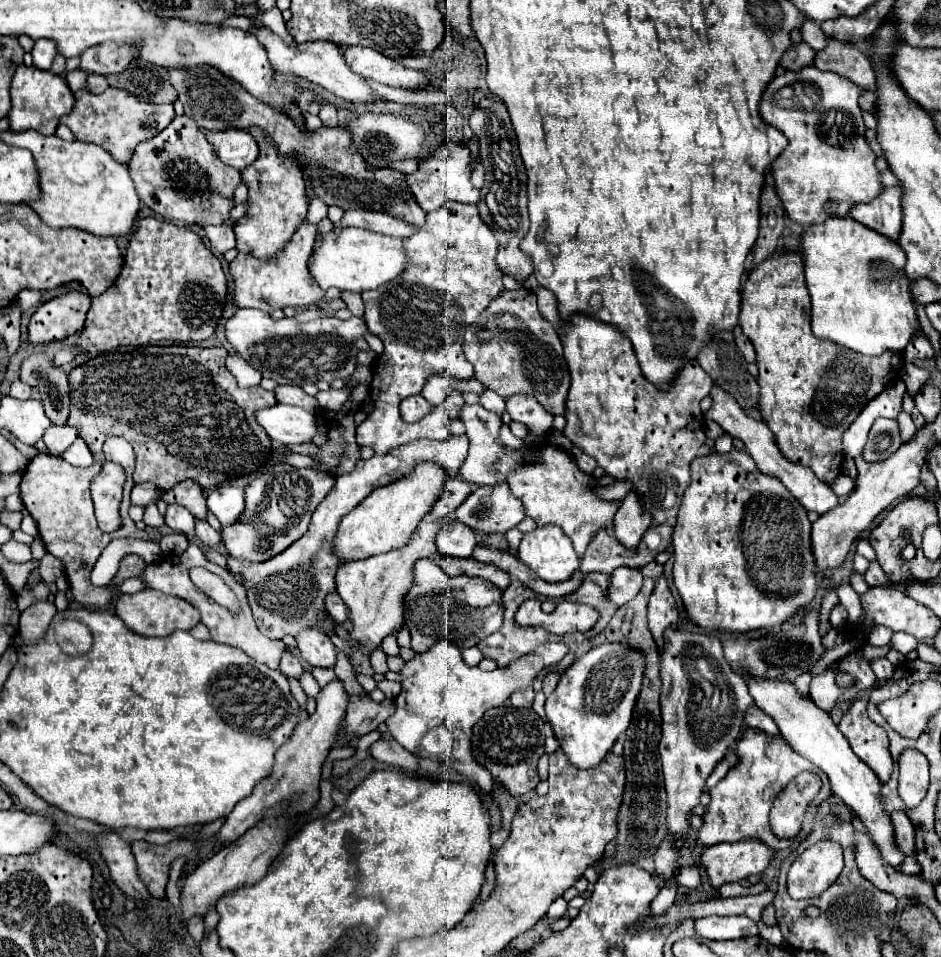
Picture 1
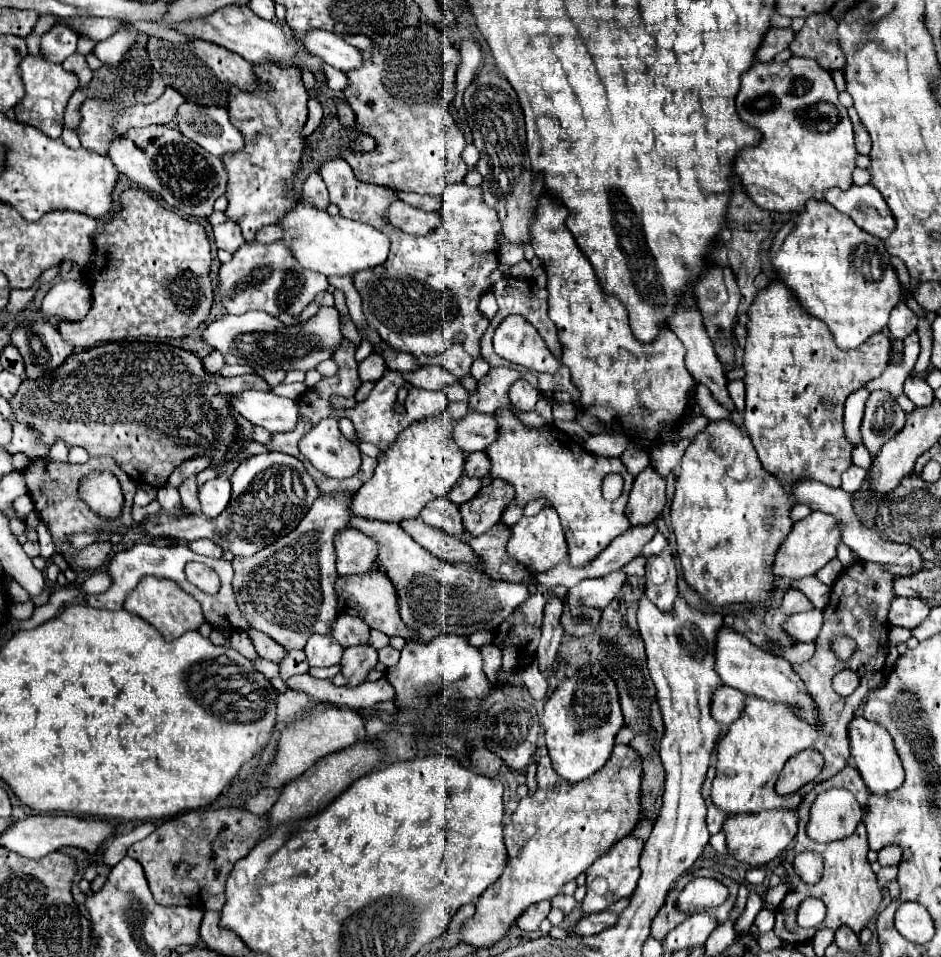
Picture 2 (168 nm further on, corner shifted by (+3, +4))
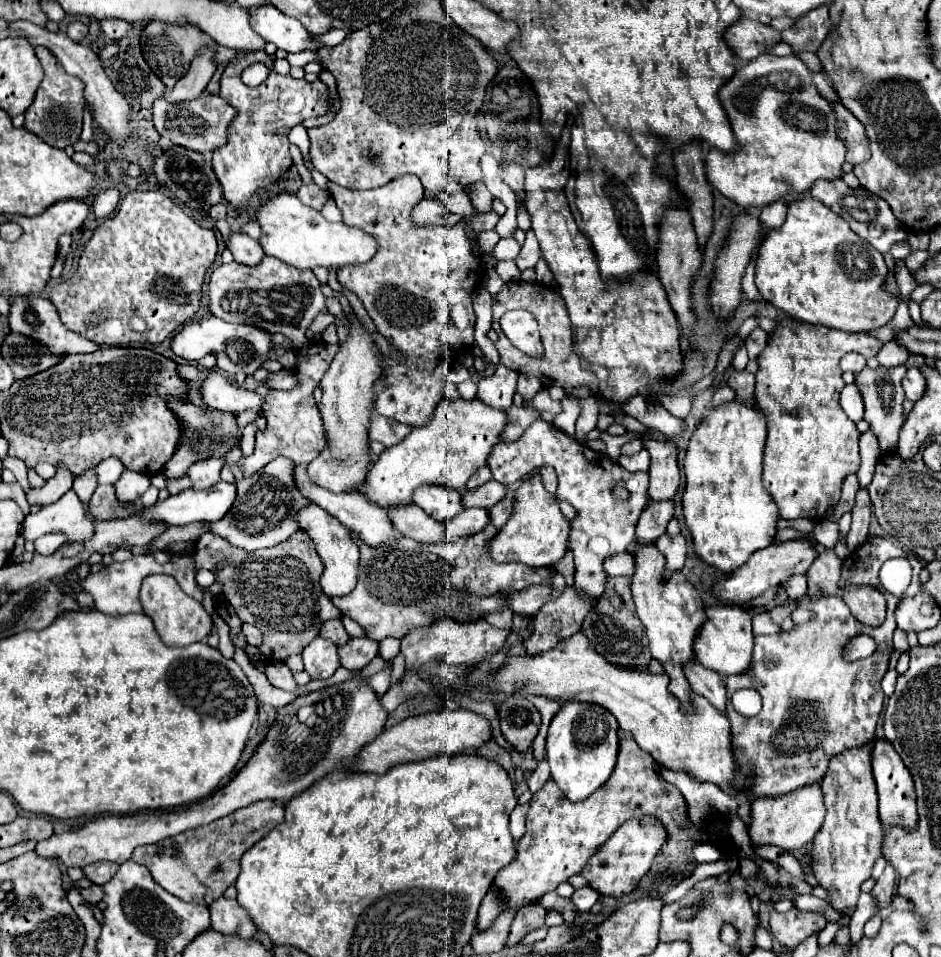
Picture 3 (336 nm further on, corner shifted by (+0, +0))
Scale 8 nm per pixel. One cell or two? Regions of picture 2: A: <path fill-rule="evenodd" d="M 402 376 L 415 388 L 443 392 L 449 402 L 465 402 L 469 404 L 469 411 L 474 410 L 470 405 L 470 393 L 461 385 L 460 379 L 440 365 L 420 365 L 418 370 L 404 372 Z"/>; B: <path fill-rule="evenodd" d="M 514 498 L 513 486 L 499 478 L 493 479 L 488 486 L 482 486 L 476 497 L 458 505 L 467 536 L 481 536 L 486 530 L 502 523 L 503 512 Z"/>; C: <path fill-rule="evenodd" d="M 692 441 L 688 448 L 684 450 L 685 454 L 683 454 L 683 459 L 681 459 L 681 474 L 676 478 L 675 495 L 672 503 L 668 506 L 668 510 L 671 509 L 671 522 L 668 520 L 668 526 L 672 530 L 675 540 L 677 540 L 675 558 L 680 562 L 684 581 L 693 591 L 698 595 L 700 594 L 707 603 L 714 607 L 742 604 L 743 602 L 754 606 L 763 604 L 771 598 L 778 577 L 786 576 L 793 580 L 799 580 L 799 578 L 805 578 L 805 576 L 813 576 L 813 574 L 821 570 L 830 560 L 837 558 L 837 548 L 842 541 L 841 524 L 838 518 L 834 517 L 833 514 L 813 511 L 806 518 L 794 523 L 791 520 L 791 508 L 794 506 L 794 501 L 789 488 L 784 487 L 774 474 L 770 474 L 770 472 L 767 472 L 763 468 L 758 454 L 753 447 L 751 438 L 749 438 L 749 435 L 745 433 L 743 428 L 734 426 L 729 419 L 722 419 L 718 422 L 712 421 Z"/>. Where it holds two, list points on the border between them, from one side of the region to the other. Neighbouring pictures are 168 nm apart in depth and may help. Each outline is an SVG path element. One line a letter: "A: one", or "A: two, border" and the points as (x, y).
A: one
B: one
C: two, border (794, 523), (774, 555), (772, 572), (777, 577)

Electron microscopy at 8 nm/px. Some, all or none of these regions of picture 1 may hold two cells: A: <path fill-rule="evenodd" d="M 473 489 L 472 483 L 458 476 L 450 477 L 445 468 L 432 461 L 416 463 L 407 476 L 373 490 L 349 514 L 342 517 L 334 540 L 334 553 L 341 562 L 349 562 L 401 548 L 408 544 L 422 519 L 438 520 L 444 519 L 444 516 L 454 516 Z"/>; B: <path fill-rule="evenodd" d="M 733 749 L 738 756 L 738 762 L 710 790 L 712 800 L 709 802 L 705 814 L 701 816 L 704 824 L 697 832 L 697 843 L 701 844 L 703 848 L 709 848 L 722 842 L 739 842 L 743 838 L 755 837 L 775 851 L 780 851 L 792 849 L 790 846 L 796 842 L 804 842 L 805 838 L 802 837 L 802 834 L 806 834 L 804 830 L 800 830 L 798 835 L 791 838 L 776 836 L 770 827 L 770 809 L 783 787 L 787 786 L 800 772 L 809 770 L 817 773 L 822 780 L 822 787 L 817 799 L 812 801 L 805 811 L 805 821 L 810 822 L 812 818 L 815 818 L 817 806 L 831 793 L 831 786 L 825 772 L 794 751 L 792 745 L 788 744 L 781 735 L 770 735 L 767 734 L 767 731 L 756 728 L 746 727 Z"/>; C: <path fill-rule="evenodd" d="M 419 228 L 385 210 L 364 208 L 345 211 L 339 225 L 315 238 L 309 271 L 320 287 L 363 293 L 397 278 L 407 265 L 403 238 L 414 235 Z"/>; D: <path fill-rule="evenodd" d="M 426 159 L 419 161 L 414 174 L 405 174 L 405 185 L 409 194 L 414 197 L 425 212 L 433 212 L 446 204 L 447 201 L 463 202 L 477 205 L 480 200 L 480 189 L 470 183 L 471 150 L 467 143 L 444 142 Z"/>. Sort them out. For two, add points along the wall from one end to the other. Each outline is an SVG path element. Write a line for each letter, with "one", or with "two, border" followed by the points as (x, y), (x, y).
A: two, border (451, 477), (445, 483), (443, 491), (431, 506), (428, 517)
B: one
C: two, border (339, 225), (363, 227), (371, 231), (378, 231), (402, 238)
D: one

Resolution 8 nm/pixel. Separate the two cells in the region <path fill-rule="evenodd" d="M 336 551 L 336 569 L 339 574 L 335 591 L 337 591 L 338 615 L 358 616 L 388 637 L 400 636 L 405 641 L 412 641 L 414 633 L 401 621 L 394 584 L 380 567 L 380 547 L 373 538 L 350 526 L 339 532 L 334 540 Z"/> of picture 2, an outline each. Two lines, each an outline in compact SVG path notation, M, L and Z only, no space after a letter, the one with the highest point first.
M352 526L337 534L334 546L339 577L362 575L380 567L378 542Z
M374 567L362 575L342 576L337 579L338 615L358 616L368 624L369 628L377 630L388 637L400 636L405 641L412 641L414 633L401 621L394 584L381 567Z

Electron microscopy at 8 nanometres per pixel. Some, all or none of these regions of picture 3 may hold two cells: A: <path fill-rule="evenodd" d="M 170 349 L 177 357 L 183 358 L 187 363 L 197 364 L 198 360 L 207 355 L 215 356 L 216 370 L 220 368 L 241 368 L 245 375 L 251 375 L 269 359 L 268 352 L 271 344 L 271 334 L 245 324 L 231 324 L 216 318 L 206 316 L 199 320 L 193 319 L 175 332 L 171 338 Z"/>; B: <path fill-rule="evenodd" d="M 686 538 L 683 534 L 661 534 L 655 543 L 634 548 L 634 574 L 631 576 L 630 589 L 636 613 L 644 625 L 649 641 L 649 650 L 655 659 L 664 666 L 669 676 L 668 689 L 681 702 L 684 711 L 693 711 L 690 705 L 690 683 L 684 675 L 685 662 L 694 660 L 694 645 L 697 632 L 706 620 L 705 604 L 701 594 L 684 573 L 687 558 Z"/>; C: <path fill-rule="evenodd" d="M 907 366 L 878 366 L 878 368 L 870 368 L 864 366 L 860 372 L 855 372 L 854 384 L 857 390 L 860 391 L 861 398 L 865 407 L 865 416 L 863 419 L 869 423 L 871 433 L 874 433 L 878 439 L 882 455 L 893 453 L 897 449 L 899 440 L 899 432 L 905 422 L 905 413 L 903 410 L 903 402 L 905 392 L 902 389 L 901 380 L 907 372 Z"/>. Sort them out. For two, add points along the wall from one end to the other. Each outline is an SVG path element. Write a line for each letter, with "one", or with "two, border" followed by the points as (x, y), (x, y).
A: one
B: two, border (655, 543), (655, 547), (664, 556), (664, 571), (667, 574), (676, 570), (680, 571)
C: one

